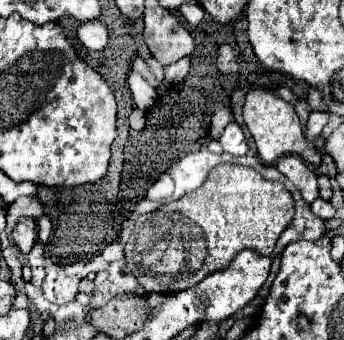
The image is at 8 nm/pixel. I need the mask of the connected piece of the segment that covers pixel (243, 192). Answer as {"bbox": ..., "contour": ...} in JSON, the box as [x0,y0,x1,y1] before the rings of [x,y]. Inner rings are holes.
{"bbox":[157,166,293,294],"contour":[[[215,166],[199,190],[157,210],[157,220],[185,220],[185,224],[197,224],[201,236],[205,236],[205,260],[201,260],[201,268],[189,272],[185,280],[173,280],[173,276],[169,276],[169,294],[185,290],[217,270],[225,270],[241,250],[257,250],[263,256],[271,256],[275,242],[291,224],[293,214],[293,198],[279,182],[265,180],[249,166]]]}

